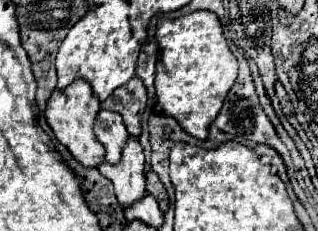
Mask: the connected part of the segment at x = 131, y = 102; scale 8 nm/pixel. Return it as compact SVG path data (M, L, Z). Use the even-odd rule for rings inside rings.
M133 77L127 85L119 87L107 101L101 103L101 109L111 109L121 113L129 135L141 135L141 115L147 107L147 89L139 77Z

